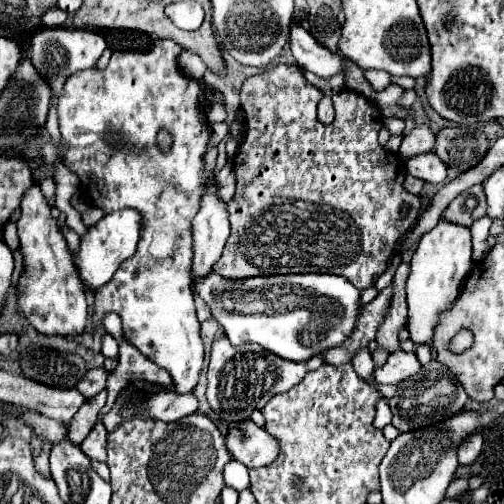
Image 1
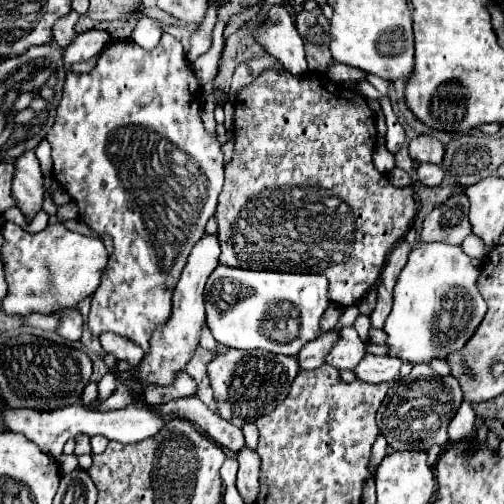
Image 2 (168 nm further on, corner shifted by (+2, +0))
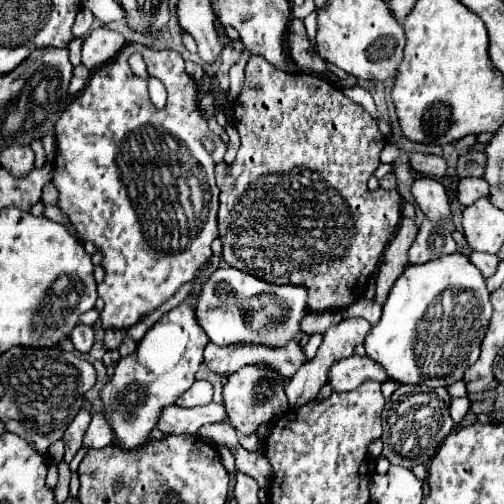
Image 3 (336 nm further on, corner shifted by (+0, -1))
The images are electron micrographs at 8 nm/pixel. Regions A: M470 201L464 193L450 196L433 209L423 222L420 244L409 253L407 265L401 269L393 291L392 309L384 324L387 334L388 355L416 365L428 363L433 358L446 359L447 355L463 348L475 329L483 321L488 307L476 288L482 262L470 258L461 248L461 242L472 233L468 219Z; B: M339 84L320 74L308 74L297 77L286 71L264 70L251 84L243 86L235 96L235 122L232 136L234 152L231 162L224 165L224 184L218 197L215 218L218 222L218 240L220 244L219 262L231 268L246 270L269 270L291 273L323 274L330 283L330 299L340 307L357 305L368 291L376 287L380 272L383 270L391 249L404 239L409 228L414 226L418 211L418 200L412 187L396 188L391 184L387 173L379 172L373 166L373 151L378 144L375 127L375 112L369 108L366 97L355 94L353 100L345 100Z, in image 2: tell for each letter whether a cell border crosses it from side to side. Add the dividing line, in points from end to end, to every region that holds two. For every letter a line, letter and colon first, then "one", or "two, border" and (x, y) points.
A: two, border (421, 242), (429, 240), (459, 245)
B: one

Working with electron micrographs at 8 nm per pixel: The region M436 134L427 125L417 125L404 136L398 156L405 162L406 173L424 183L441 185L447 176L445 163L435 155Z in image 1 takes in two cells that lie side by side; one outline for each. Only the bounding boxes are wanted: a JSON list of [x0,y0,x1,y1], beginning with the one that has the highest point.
[[398,125,436,161],[404,151,448,185]]

